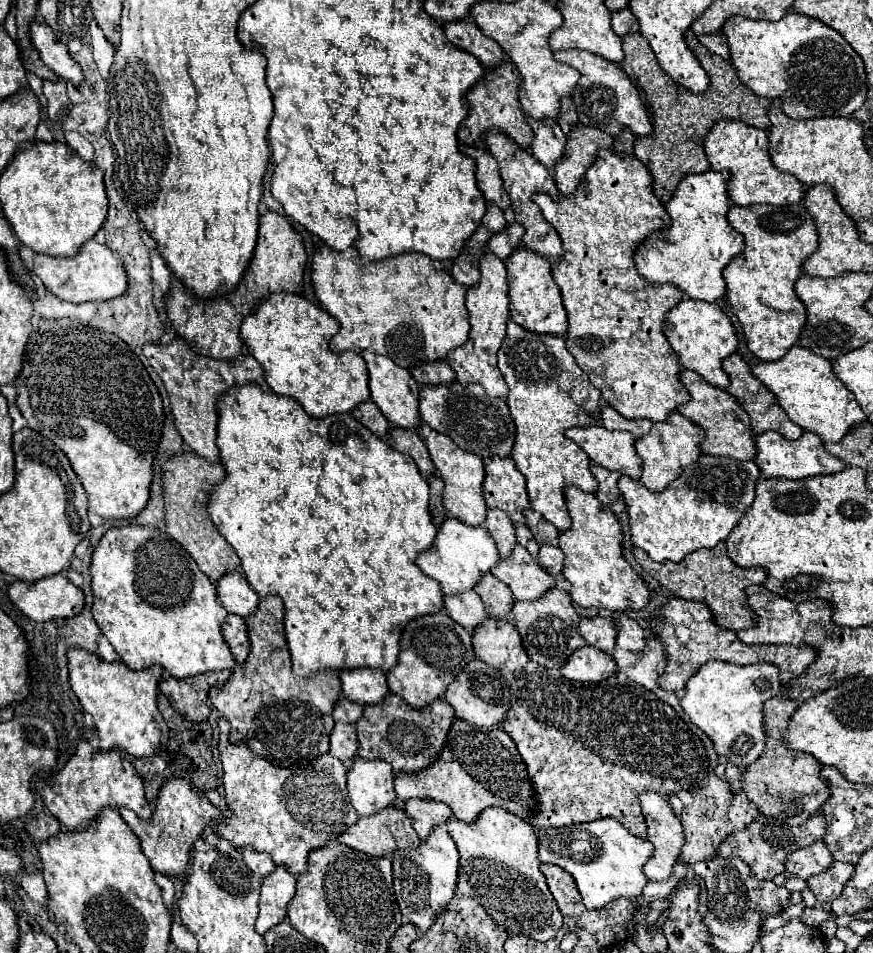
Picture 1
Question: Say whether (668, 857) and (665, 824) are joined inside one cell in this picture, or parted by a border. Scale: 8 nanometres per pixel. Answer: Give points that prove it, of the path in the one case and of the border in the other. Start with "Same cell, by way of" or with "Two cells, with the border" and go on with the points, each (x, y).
Same cell, by way of (662, 841)

